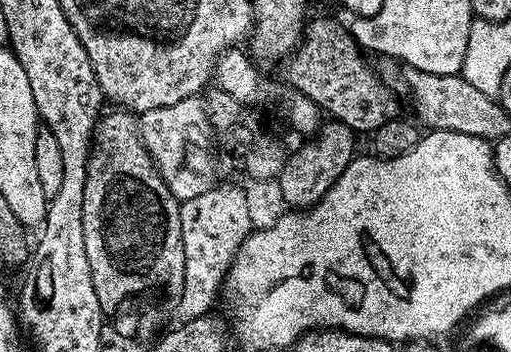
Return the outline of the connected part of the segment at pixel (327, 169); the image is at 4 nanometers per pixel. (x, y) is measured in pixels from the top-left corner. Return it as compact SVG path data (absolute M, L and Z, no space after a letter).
M324 121L315 138L305 142L299 156L291 154L285 159L284 168L277 177L284 205L290 209L309 209L317 203L355 156L355 138L354 131L347 129L343 123Z

